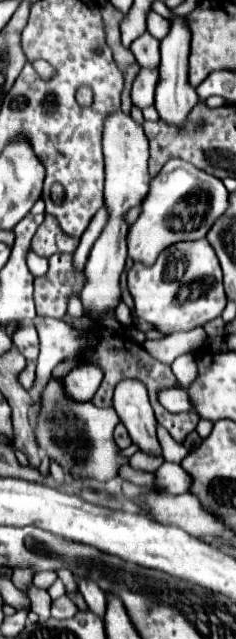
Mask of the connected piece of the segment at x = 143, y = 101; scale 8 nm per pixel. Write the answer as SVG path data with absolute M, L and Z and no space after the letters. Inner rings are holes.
M141 70L139 76L133 82L133 90L131 90L131 100L133 106L137 106L139 110L147 108L153 104L153 94L155 94L155 80L159 80L159 72L147 72Z

